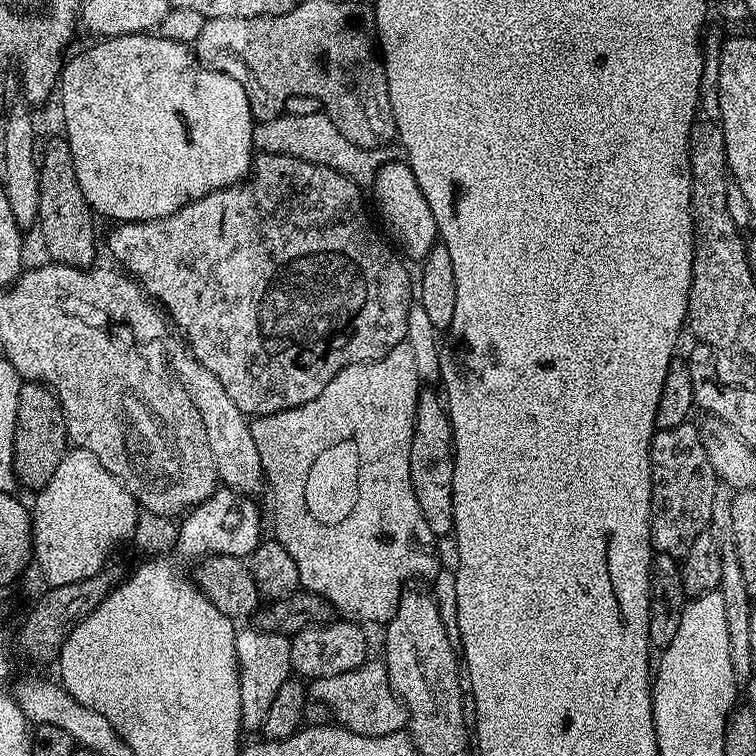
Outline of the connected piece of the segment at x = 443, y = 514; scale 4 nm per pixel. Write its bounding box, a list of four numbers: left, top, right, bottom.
[410,390,456,538]

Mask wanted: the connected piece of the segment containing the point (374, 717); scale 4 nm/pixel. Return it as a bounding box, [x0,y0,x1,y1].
[311,662,408,736]

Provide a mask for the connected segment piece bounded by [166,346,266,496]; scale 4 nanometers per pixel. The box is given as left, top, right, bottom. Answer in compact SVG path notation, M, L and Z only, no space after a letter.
M187 347L167 349L167 357L176 380L190 394L190 402L194 402L194 410L202 418L202 426L206 426L206 442L210 446L210 458L214 458L216 479L225 488L239 495L255 496L260 487L265 487L264 468L260 465L258 448L252 438L249 417L245 416L234 402L230 402L230 394L222 390L222 384L210 370L206 370L192 356Z

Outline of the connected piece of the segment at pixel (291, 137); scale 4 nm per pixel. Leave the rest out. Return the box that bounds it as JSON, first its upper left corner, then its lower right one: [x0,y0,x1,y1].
[252,110,386,186]

